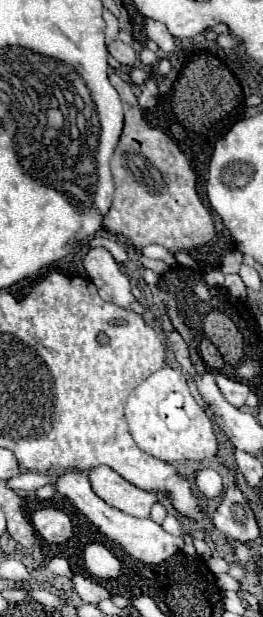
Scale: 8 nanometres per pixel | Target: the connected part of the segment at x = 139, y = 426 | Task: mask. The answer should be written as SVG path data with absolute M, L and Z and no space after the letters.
M164 366L134 388L126 404L126 420L138 448L158 460L206 460L216 454L212 422L190 394L188 378L180 368Z

